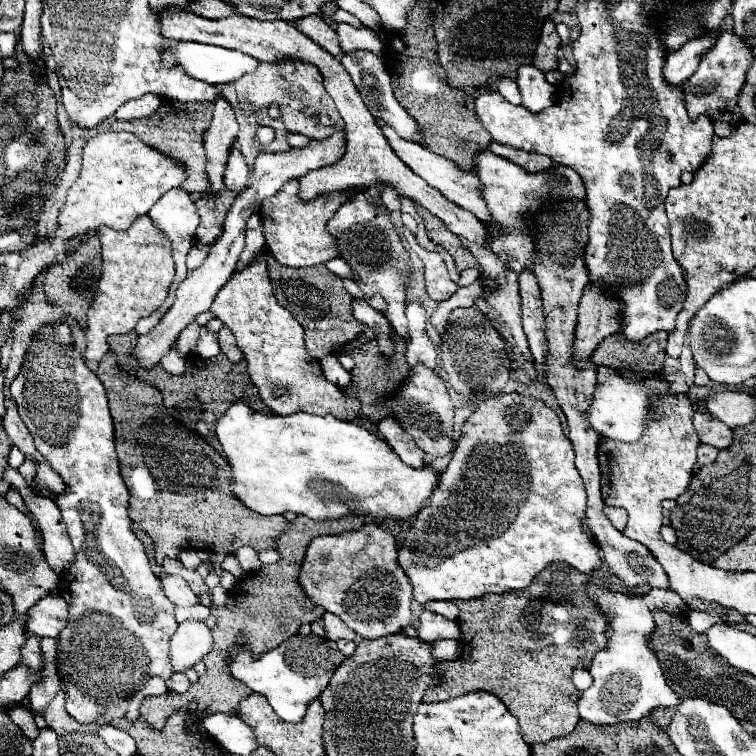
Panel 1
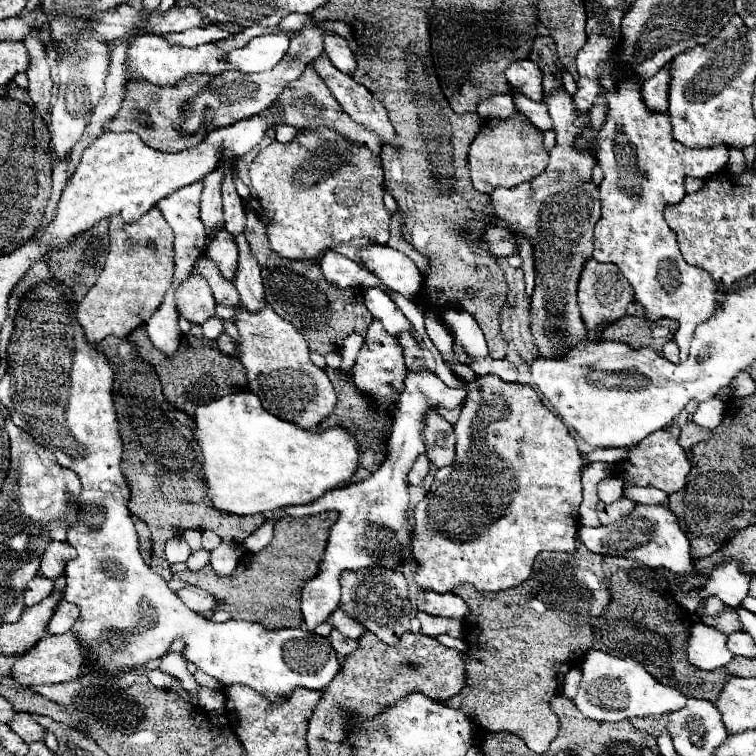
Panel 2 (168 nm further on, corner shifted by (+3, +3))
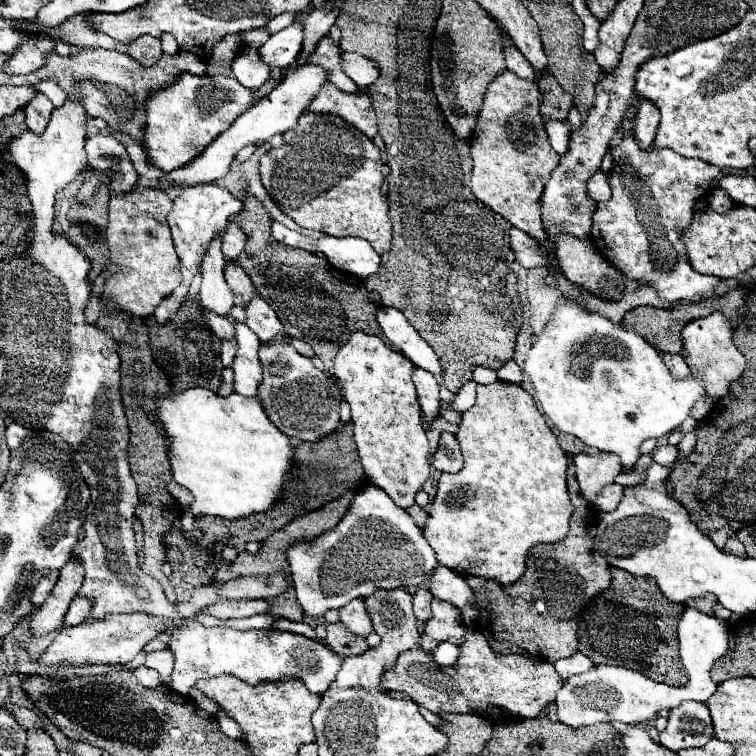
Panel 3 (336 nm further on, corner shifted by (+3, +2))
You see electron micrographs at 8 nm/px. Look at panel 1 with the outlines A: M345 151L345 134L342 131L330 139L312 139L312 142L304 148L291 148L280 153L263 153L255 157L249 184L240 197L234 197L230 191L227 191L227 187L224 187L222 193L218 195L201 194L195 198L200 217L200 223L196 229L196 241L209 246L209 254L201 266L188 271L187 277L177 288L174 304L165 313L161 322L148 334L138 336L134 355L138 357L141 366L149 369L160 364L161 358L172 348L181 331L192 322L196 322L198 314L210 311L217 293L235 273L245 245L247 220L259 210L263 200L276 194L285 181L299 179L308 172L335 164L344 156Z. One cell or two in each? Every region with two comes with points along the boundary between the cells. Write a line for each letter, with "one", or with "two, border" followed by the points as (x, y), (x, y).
A: two, border (236, 199), (232, 202), (226, 213), (222, 231), (210, 247)

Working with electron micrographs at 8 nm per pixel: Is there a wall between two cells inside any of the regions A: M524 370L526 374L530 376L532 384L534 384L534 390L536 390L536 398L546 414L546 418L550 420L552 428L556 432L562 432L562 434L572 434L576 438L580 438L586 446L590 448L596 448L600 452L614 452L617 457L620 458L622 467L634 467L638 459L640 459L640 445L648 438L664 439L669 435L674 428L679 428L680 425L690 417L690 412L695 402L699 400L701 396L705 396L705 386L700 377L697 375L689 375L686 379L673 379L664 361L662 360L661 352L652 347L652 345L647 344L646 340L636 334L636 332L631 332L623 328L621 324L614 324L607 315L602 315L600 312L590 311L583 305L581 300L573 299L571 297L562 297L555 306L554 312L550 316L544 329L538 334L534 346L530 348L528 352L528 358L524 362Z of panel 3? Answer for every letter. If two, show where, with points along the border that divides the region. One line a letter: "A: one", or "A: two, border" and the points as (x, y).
A: one

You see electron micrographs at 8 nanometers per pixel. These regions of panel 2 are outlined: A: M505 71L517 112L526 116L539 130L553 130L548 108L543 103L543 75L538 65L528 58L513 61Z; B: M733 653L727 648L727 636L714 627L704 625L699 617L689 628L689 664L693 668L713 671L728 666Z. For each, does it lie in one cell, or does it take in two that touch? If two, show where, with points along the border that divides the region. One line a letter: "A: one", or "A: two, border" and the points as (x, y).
A: two, border (512, 92), (519, 91), (535, 101), (542, 102)
B: one

